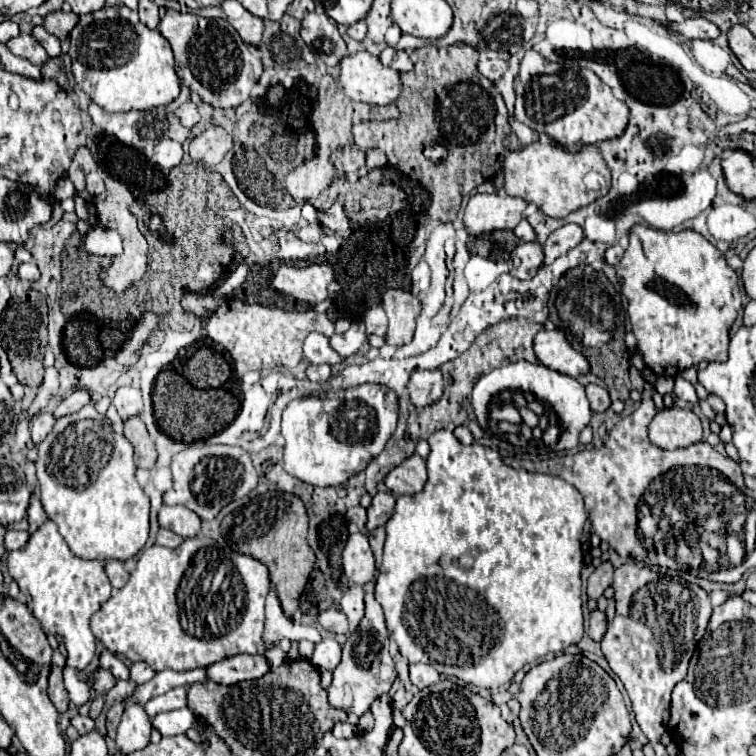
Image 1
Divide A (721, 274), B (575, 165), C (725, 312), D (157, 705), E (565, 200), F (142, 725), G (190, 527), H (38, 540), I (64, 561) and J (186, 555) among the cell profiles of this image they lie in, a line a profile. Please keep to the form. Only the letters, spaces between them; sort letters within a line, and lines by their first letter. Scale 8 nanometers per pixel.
A C
B E
D
F
G
H I
J

